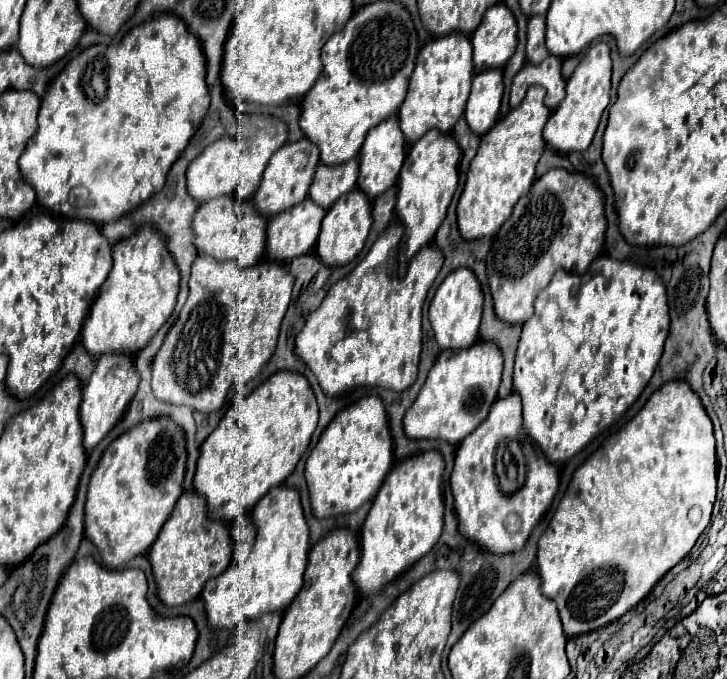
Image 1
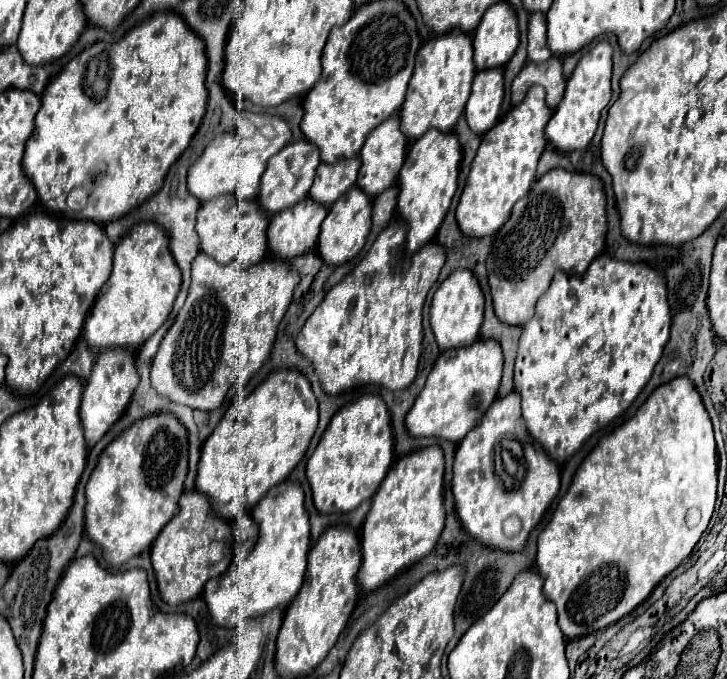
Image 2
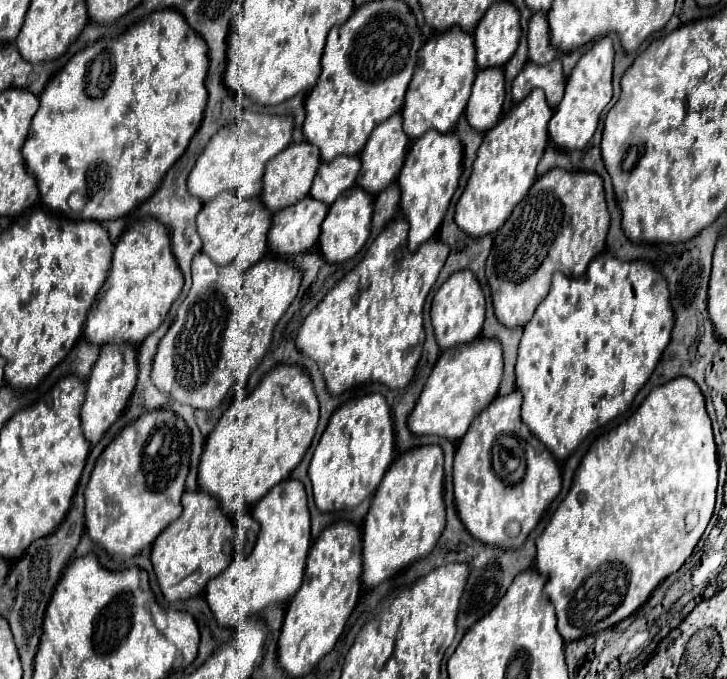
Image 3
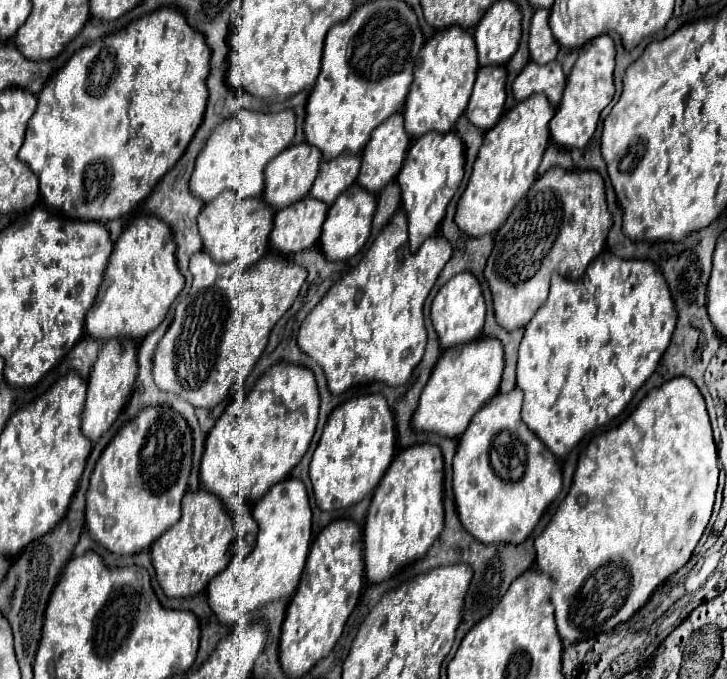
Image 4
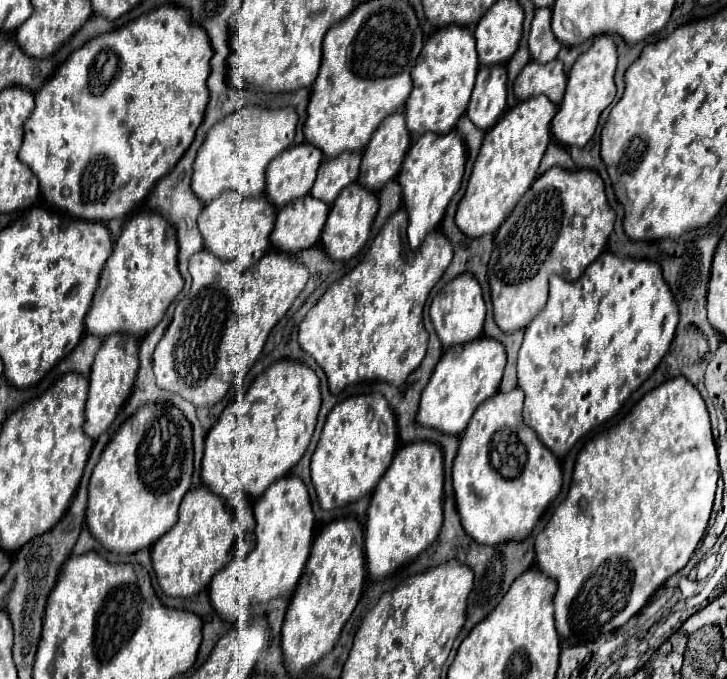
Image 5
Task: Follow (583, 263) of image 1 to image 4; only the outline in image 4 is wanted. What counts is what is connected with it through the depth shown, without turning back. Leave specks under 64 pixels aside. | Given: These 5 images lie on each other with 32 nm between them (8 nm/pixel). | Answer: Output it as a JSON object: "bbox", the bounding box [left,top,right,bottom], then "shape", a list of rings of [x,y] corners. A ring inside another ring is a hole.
{"bbox":[486,168,612,332],"shape":[[[550,168],[546,174],[542,174],[532,184],[528,194],[516,204],[508,220],[494,236],[494,250],[488,258],[486,280],[492,290],[496,322],[508,332],[524,328],[548,298],[550,276],[558,272],[560,276],[572,276],[572,280],[580,278],[586,266],[604,250],[610,228],[612,228],[612,214],[608,212],[604,182],[598,172],[594,170],[566,172],[564,168]]]}

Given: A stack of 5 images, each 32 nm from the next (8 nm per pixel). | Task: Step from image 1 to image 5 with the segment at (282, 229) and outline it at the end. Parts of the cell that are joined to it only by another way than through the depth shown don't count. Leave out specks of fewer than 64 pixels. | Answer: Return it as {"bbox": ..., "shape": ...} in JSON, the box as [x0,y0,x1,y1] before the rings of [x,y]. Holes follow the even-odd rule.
{"bbox":[270,194,330,254],"shape":[[[310,194],[282,206],[276,216],[276,226],[270,240],[272,246],[288,254],[316,246],[328,220],[328,212],[330,206]]]}

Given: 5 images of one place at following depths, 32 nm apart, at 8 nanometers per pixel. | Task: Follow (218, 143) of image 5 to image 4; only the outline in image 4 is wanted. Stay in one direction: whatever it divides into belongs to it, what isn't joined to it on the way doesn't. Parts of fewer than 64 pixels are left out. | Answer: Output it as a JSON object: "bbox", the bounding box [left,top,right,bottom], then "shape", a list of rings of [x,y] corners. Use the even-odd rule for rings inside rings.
{"bbox":[190,110,296,202],"shape":[[[240,110],[236,116],[218,124],[204,148],[196,158],[196,166],[190,178],[190,190],[202,202],[210,202],[222,190],[236,190],[246,198],[262,196],[264,190],[264,168],[266,164],[286,150],[294,140],[296,114],[294,110],[282,110],[276,114]]]}

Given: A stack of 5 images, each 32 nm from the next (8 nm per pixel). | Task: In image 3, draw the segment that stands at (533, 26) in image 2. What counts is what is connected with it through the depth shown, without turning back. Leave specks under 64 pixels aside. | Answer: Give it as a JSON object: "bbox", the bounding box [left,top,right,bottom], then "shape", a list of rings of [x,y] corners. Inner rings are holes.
{"bbox":[528,12,558,64],"shape":[[[534,12],[534,16],[530,18],[528,54],[530,54],[530,60],[536,64],[548,64],[558,54],[558,50],[550,42],[546,12]]]}

